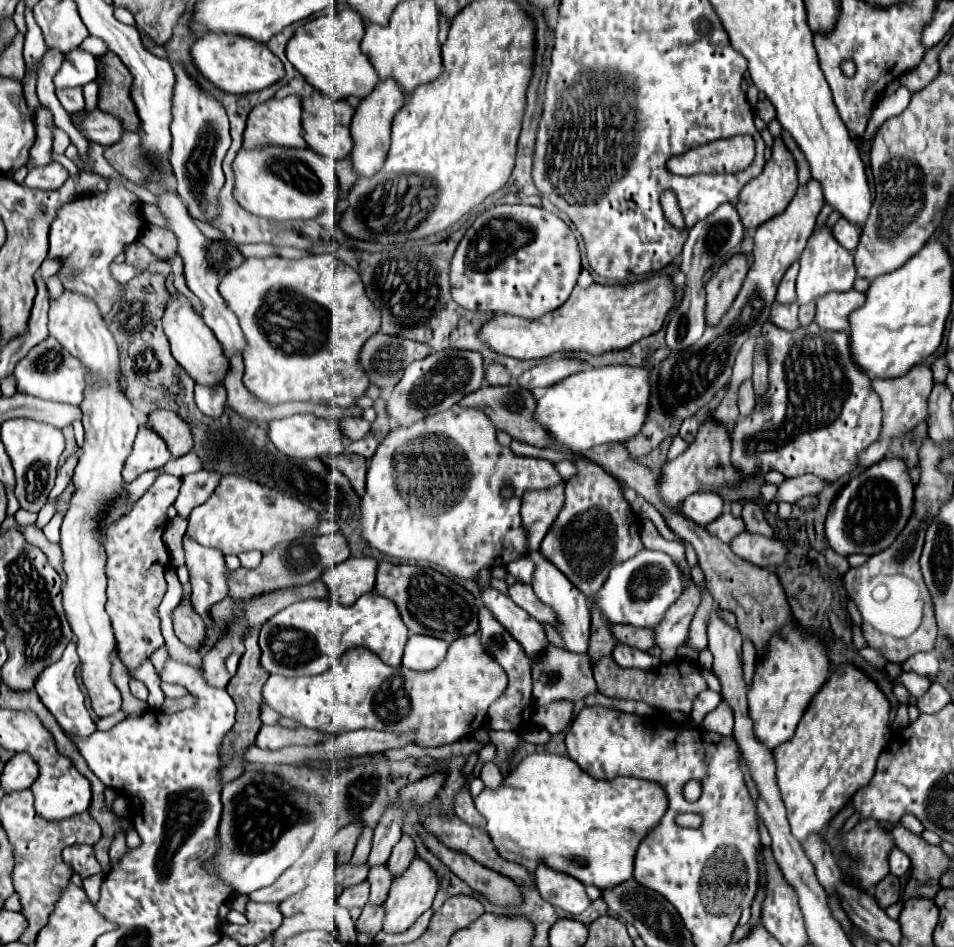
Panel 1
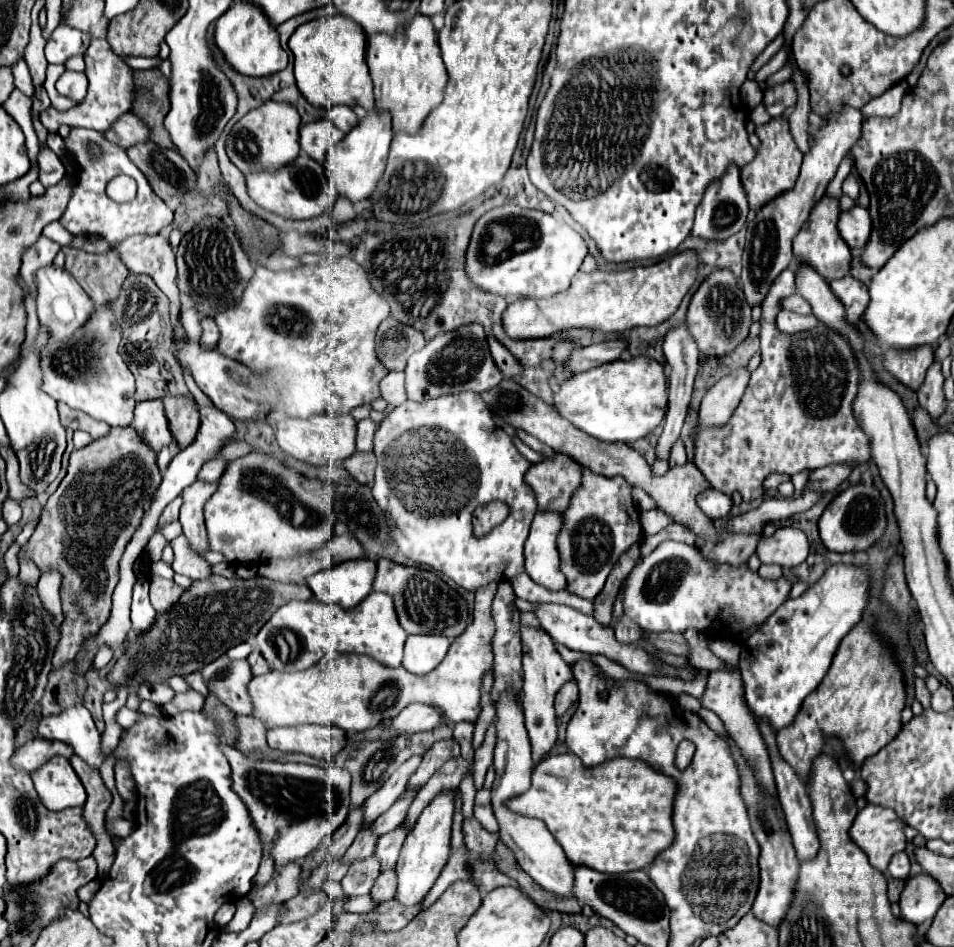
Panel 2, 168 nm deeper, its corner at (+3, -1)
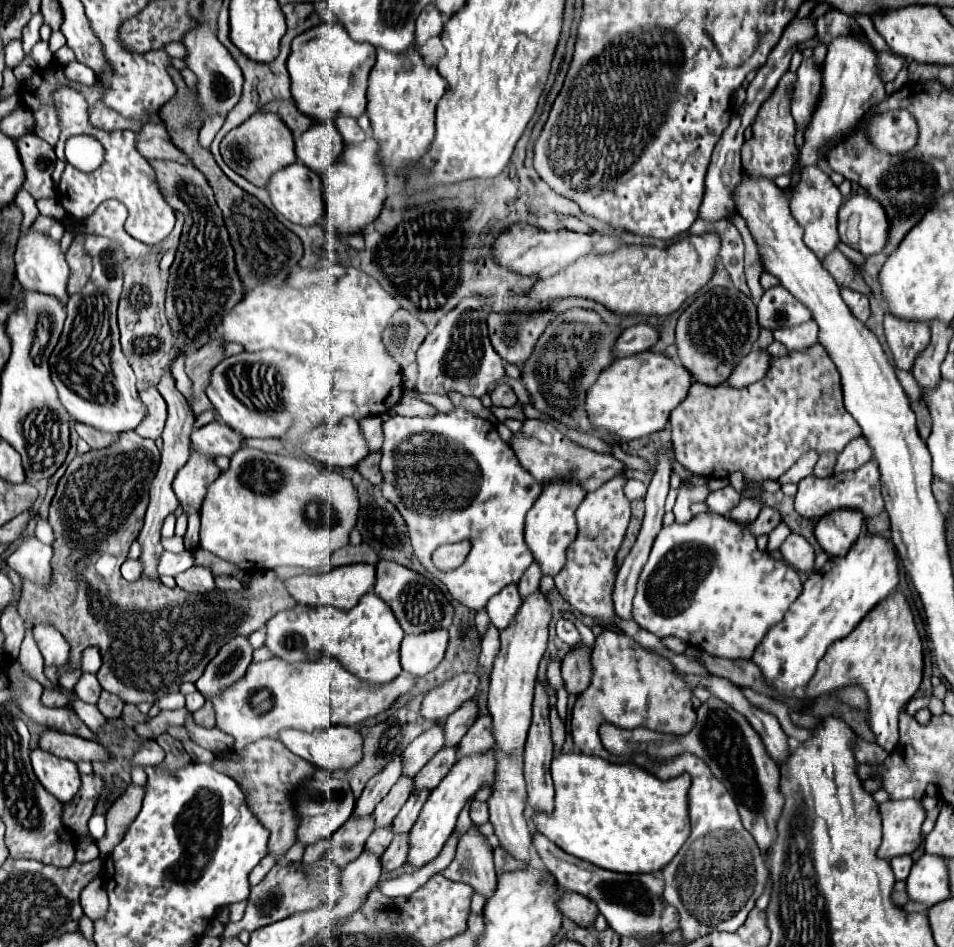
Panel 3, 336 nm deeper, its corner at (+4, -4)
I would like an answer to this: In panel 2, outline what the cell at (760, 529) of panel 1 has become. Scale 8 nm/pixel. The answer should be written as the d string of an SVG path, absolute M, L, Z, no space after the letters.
M785 269L769 287L769 295L763 299L763 317L761 317L761 365L753 371L751 381L745 389L745 395L723 427L701 427L697 423L693 433L693 463L713 489L731 495L739 491L743 501L753 501L763 497L763 481L771 473L795 475L803 469L819 469L831 463L867 463L869 461L869 439L853 419L851 401L857 393L859 369L847 341L835 331L817 325L811 331L785 335L777 331L775 317L779 301L795 293L793 269Z

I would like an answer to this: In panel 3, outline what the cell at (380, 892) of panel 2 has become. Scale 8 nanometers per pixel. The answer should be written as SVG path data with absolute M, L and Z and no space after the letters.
M408 834L394 836L392 844L388 846L388 850L380 858L382 870L384 872L394 872L396 868L400 868L406 862L406 854L408 854Z

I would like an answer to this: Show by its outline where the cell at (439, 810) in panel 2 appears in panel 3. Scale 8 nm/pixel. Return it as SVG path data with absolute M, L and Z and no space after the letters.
M492 752L462 758L460 762L456 762L452 766L452 770L442 778L442 782L430 792L416 824L412 826L410 850L408 850L408 860L406 860L410 866L422 868L424 864L432 862L440 854L448 836L454 832L458 814L464 808L466 800L472 798L480 790L480 786L484 786L484 784L492 786Z

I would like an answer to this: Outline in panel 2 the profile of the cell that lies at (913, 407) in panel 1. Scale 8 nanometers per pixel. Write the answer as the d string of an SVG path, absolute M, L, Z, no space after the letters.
M917 347L917 351L885 351L885 367L889 373L911 389L917 389L923 383L933 359L933 347Z

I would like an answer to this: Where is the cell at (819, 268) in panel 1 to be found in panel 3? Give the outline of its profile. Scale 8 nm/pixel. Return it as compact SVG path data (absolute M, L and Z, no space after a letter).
M812 166L812 170L804 170L804 182L800 182L800 186L796 186L796 190L792 190L790 194L790 210L798 226L804 230L804 244L818 256L818 260L824 260L840 244L836 230L840 206L842 206L842 194L832 184L830 176L818 166Z

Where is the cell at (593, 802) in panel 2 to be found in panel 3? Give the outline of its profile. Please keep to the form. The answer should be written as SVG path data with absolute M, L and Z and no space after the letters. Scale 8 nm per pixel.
M560 754L552 760L552 776L556 784L556 804L550 814L532 812L536 832L544 834L564 852L596 864L612 872L658 872L680 850L690 834L688 822L688 788L690 778L678 776L672 780L658 780L654 774L638 764L612 764L598 756Z

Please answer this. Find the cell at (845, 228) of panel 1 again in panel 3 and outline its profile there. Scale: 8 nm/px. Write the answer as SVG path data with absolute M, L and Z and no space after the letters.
M854 194L838 212L838 232L844 244L864 256L872 256L884 250L888 220L870 194Z

